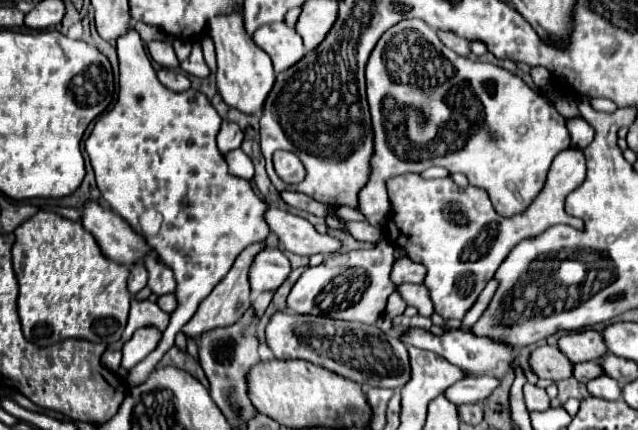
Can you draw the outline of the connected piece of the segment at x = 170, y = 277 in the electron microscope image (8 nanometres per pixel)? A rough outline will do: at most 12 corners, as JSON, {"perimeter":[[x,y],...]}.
{"perimeter":[[146,256],[148,286],[156,296],[174,292],[172,268]]}

